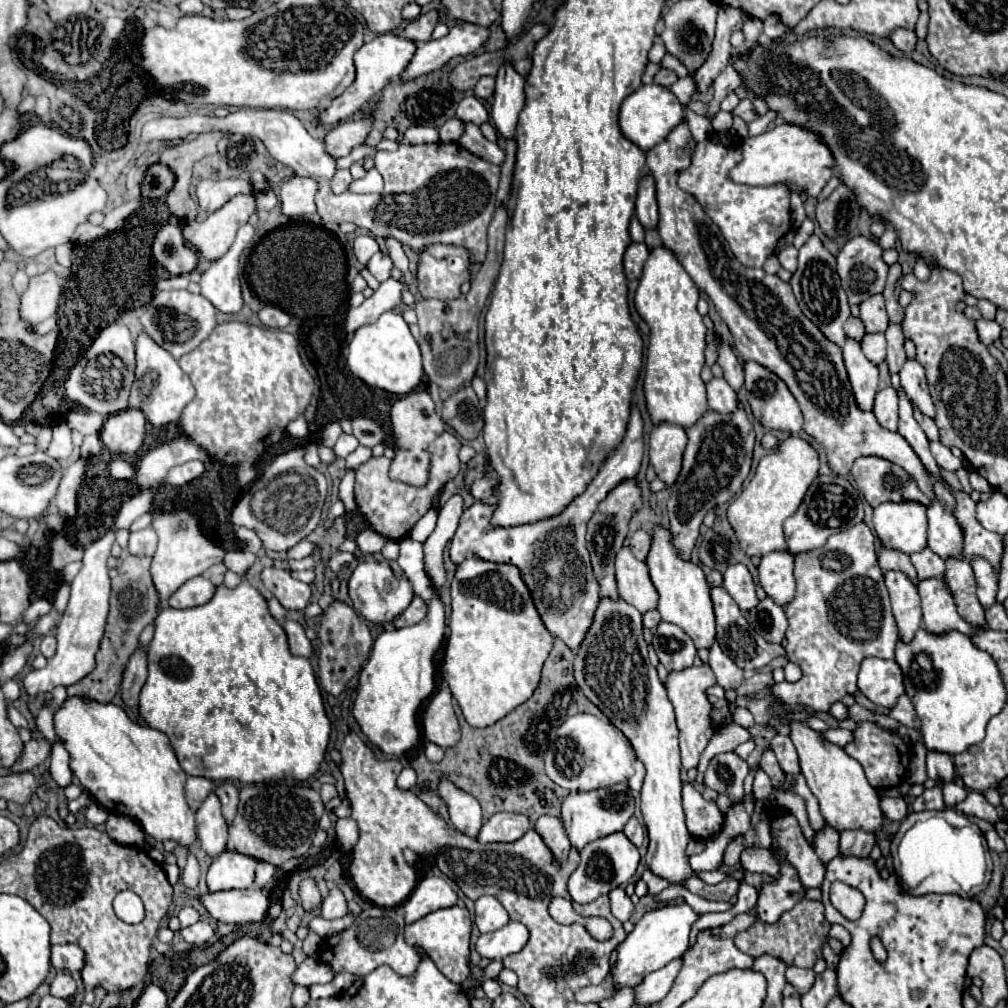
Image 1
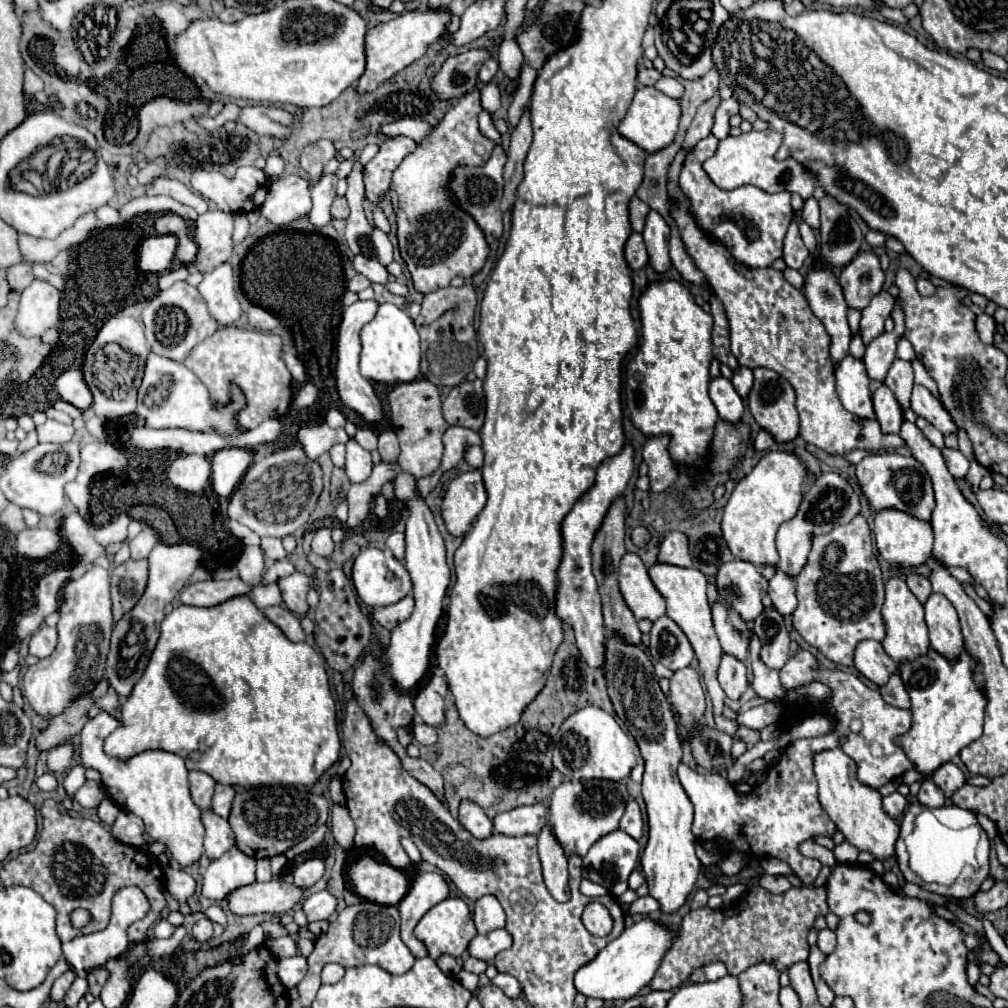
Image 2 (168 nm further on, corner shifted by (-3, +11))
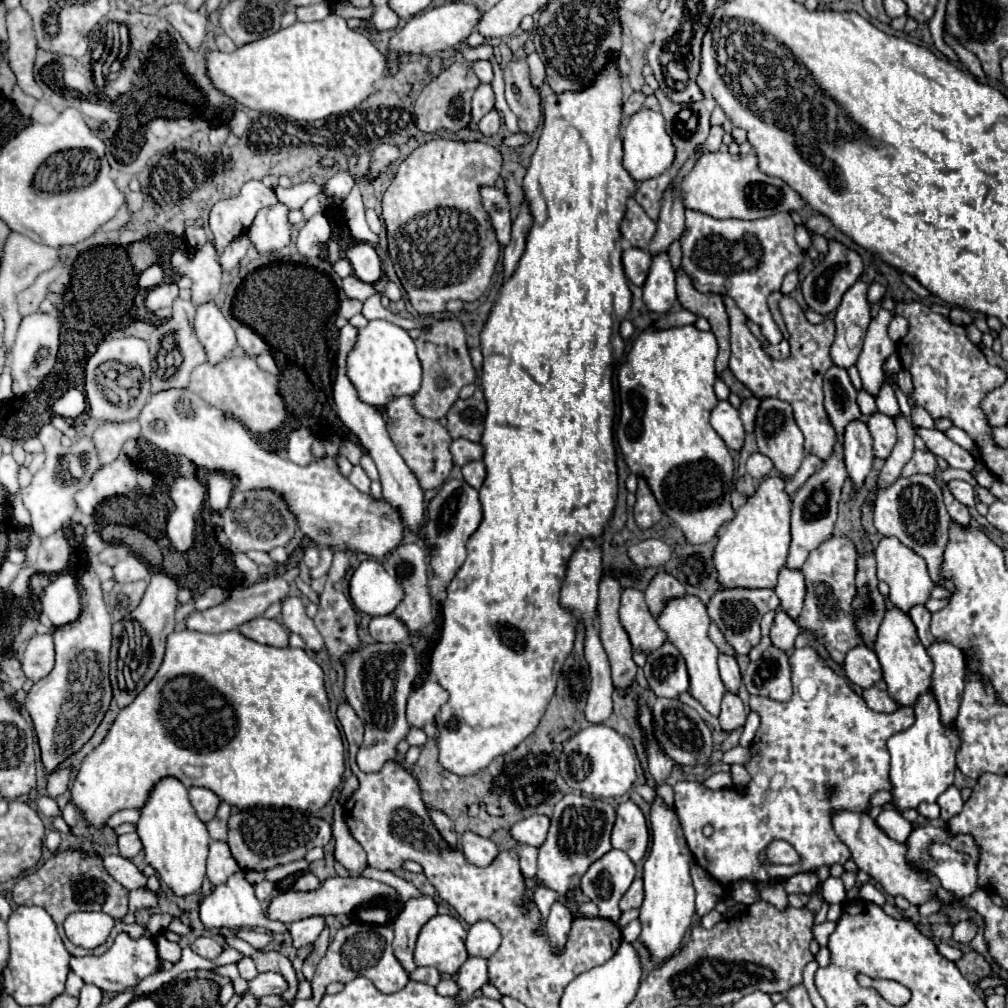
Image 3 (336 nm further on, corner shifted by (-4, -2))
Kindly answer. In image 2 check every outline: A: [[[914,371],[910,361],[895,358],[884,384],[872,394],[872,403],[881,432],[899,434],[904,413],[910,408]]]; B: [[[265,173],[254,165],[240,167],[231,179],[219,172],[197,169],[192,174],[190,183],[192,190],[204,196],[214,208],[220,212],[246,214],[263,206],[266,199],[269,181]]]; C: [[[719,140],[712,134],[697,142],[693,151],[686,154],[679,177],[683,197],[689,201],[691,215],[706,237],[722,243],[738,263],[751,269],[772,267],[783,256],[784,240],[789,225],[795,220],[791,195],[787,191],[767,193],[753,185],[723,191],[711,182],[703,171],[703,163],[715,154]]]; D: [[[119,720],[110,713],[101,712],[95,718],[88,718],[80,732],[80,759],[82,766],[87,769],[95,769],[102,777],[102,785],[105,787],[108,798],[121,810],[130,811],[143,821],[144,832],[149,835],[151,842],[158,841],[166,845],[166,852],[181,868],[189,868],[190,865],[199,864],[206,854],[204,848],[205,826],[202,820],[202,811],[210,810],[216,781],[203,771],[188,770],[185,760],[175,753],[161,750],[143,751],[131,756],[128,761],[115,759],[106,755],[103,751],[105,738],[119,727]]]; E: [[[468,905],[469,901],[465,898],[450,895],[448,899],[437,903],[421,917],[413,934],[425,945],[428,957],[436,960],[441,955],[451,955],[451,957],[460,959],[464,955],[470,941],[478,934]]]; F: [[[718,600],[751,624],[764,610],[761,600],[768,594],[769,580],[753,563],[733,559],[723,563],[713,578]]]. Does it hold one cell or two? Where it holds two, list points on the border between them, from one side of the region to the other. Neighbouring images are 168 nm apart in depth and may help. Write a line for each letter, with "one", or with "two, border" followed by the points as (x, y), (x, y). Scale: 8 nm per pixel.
A: two, border (884, 383), (892, 392), (902, 414)
B: one
C: one
D: two, border (188, 770), (187, 779), (190, 796), (202, 810)
E: one
F: one

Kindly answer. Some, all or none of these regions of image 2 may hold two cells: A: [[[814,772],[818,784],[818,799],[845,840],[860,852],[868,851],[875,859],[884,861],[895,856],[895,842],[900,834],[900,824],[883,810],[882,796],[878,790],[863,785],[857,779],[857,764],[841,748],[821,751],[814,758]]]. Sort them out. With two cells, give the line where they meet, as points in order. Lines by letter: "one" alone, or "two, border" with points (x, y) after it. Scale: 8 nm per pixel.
A: one

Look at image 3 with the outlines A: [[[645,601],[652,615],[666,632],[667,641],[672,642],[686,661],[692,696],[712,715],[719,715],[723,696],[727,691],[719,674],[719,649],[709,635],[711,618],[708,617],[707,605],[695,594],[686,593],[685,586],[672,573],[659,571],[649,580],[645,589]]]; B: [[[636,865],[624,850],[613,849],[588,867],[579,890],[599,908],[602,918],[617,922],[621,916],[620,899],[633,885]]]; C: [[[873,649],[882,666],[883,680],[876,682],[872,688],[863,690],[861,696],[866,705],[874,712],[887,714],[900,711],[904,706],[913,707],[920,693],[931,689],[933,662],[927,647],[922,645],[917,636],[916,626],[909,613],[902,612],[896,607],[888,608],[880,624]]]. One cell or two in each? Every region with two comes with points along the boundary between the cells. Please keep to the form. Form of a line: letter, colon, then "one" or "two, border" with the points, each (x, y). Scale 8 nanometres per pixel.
A: two, border (685, 594), (670, 597), (662, 605), (656, 618)
B: one
C: two, border (883, 679), (887, 691), (903, 706)

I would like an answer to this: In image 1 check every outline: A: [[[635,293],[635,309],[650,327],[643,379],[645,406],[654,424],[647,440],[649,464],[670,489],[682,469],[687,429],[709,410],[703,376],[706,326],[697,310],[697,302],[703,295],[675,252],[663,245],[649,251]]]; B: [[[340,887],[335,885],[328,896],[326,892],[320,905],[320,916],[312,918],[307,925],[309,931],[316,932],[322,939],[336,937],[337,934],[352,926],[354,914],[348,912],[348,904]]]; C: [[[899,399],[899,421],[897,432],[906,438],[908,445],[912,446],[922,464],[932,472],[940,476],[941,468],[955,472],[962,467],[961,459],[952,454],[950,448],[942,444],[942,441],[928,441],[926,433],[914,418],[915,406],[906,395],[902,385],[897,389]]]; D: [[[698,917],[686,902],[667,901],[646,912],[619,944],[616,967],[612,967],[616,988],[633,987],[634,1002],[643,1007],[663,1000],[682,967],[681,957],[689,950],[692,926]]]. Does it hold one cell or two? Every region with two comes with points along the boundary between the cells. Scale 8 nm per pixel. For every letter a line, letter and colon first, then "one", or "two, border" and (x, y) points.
A: two, border (654, 425), (660, 421), (668, 421), (681, 425), (686, 429)
B: two, border (347, 911), (341, 917), (333, 919), (319, 916)
C: two, border (929, 441), (928, 446), (931, 456), (940, 468)
D: two, border (680, 958), (672, 959), (658, 969), (650, 971), (633, 987)

